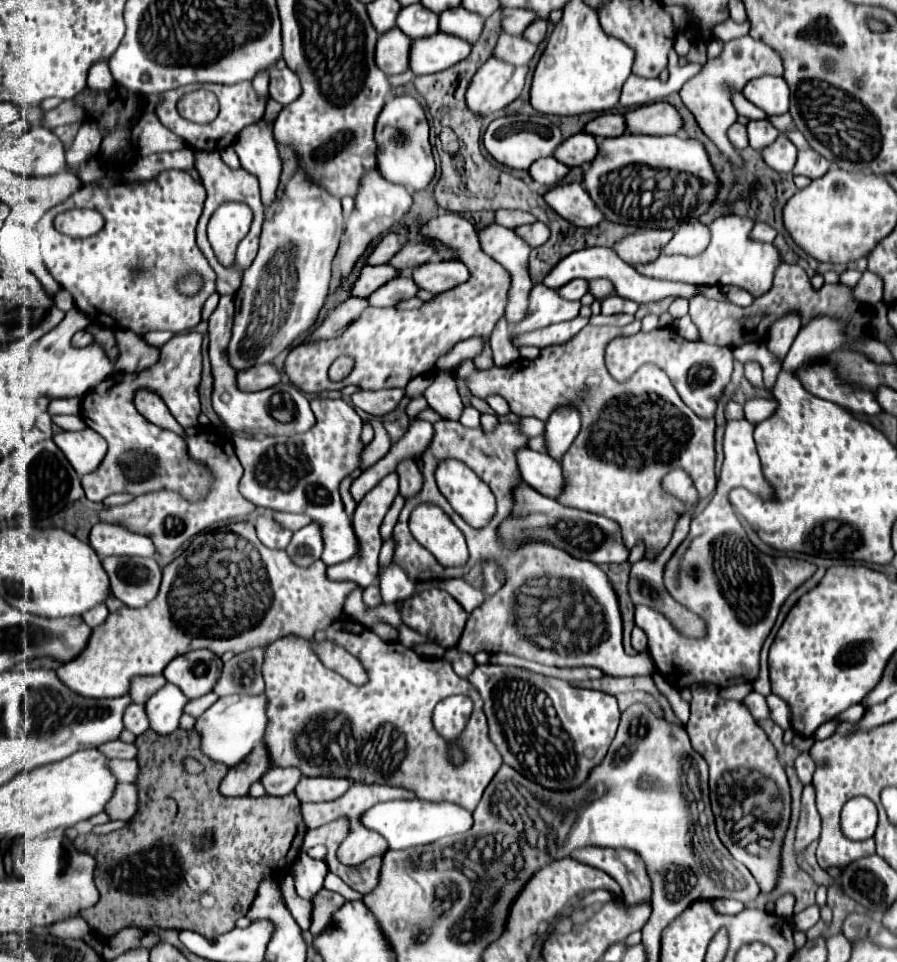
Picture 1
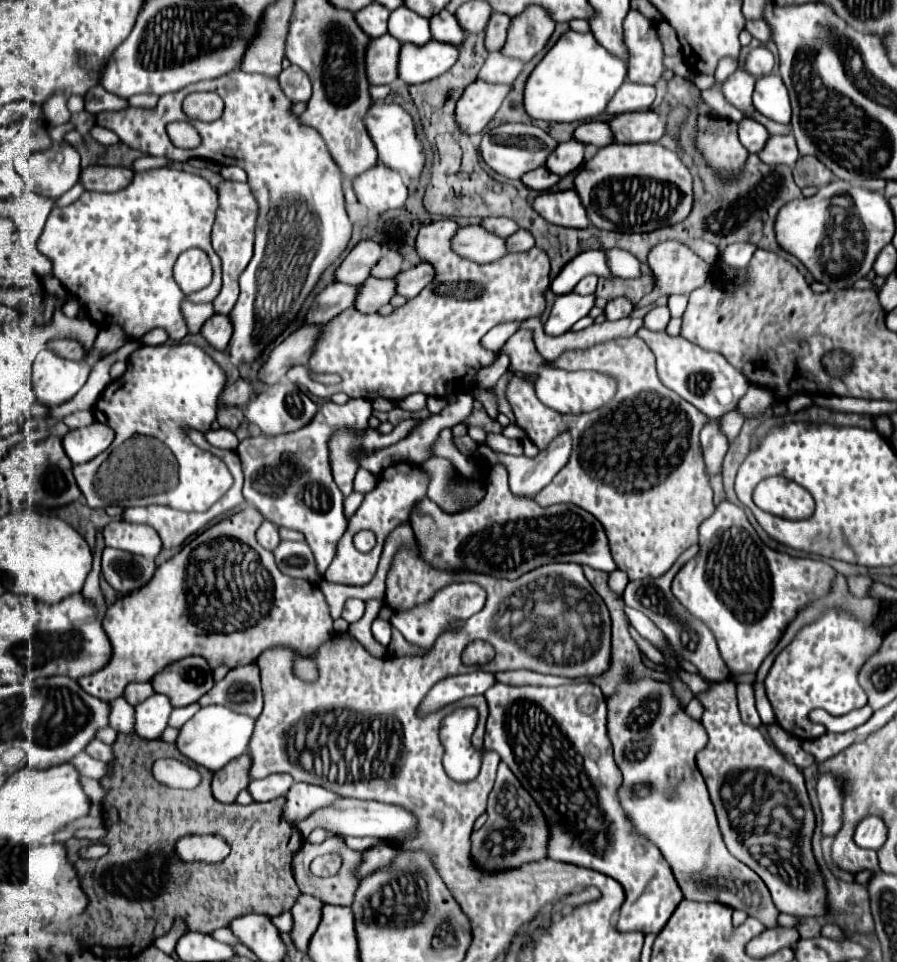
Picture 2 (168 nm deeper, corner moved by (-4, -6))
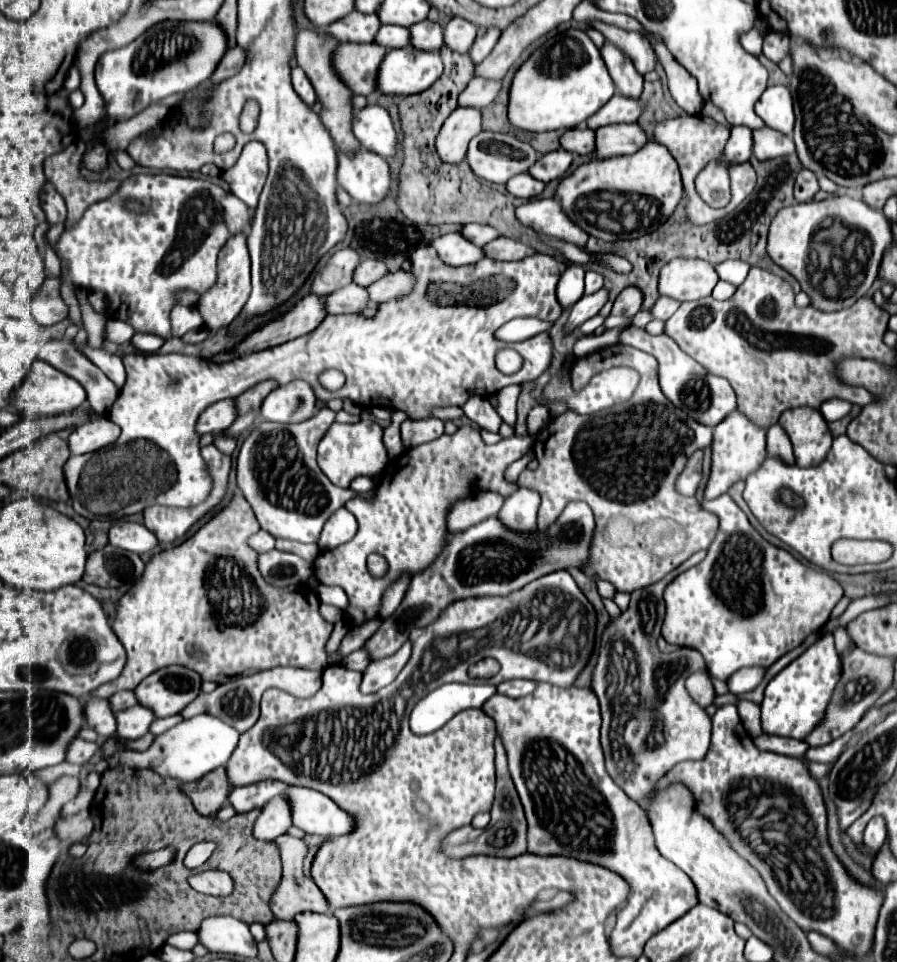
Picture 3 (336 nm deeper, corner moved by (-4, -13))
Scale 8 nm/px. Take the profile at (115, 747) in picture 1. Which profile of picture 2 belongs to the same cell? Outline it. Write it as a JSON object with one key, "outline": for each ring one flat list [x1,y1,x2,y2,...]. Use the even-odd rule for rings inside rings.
{"outline":[[94,739,94,741,86,747,86,753,88,753,90,757,98,759,98,761,104,761,104,763,114,761,114,751,112,751,112,747,106,745,106,743,102,743,100,739]]}

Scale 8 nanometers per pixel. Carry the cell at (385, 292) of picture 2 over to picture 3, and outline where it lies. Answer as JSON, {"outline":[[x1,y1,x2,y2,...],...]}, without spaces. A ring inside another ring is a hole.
{"outline":[[358,284,342,286,342,290,336,290,334,294,322,296,326,298,326,312,328,314,352,314,362,312,368,304,368,292,366,288]]}

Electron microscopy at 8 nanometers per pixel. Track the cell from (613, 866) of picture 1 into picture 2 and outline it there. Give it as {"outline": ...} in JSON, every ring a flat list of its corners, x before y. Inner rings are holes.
{"outline":[[496,681,484,697,490,707,484,751,496,751,544,811,550,825,548,857,554,861,564,861,600,871,616,879,624,887,626,901,620,909,620,917,616,923,620,931,660,933,678,903,682,901,682,891,678,889,672,871,660,851,652,843,642,843,642,837,630,831,630,823,622,813,622,807,616,797,616,789,622,781,622,775,610,751,610,739,606,731,608,711,600,687,592,683,562,687,518,687]]}

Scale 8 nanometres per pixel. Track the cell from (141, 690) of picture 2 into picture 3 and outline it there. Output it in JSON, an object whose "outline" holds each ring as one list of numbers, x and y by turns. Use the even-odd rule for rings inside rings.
{"outline":[[132,690,116,692,116,694,112,694,112,698,110,698,108,702,110,702,110,708,112,708,114,712,120,712,120,710,124,710,124,708,130,708,130,706,138,704,138,702,136,702,136,696,134,696]]}

